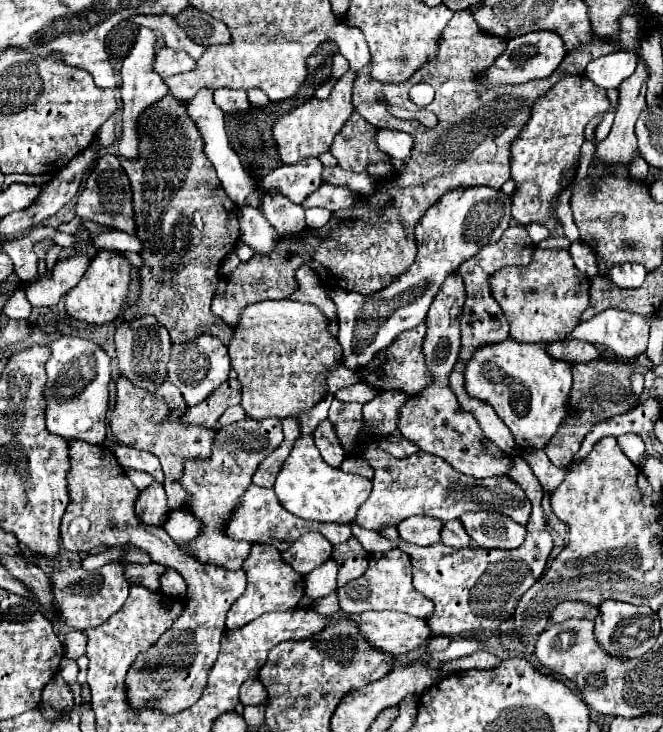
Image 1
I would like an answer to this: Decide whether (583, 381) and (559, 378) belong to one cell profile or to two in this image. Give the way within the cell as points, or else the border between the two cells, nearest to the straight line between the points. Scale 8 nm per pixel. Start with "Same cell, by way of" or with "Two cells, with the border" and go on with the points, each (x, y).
Two cells, with the border (545, 450), (554, 434), (558, 433), (564, 422), (574, 413), (574, 407), (571, 405), (573, 388), (572, 365)

